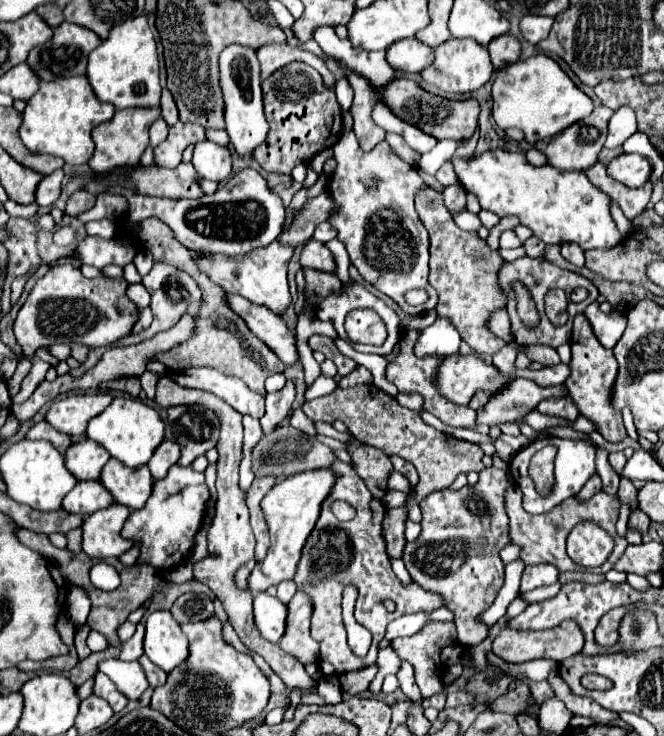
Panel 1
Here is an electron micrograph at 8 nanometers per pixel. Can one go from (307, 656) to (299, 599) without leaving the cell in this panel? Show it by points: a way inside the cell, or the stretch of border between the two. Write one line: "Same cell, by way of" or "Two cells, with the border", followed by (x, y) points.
Same cell, by way of (293, 616)

